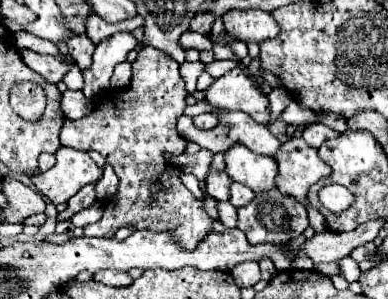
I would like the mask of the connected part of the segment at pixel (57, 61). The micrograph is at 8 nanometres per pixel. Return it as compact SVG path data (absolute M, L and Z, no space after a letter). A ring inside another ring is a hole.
M28 49L20 51L22 61L34 69L36 73L40 73L44 79L50 79L50 83L60 83L64 79L64 75L70 71L70 67L74 65L74 59L70 55L40 55Z

